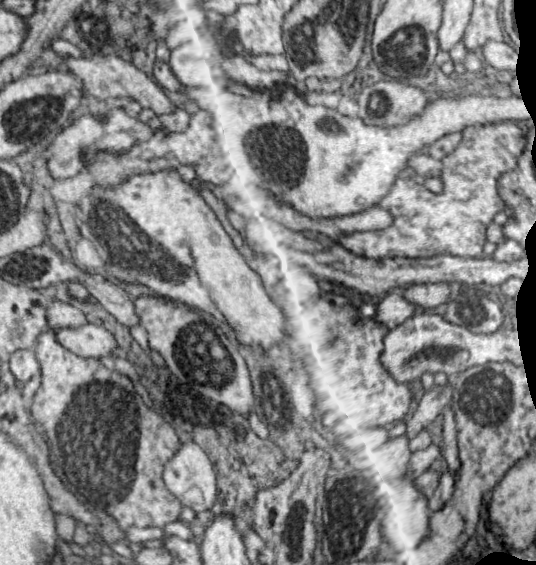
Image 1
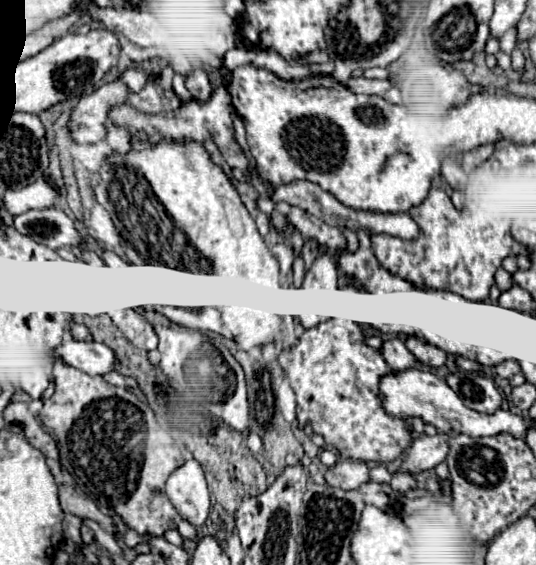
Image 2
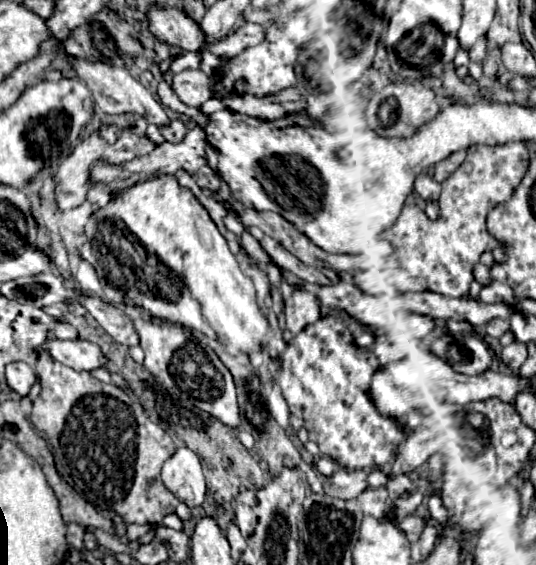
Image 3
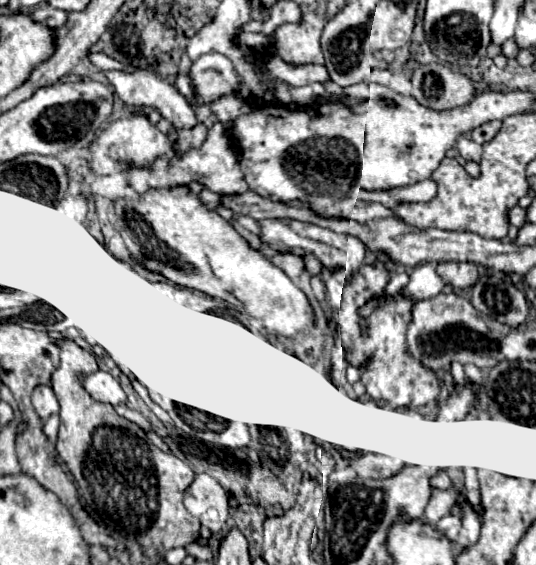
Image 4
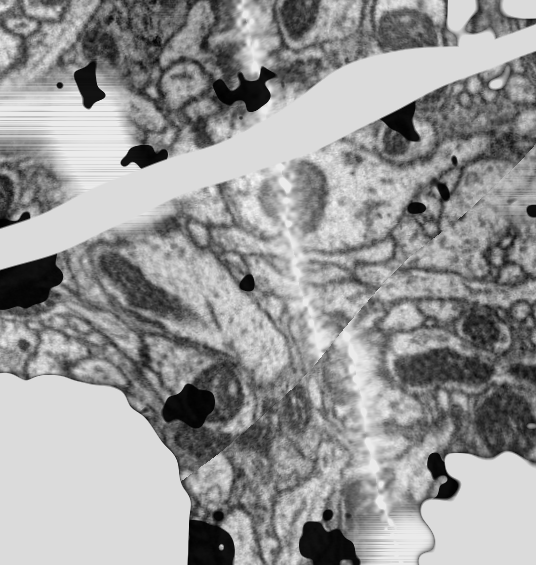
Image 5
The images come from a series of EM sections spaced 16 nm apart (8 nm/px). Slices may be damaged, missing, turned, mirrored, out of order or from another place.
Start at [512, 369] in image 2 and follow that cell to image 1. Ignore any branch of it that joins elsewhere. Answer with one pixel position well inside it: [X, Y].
[512, 287]

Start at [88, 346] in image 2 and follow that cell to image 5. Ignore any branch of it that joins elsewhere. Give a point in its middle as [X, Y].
[95, 373]

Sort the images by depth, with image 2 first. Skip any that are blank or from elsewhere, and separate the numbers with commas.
2, 3, 1, 4, 5

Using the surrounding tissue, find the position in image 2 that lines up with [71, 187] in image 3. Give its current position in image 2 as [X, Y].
[91, 123]

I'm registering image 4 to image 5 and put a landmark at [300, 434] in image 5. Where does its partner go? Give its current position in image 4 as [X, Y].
[282, 469]

